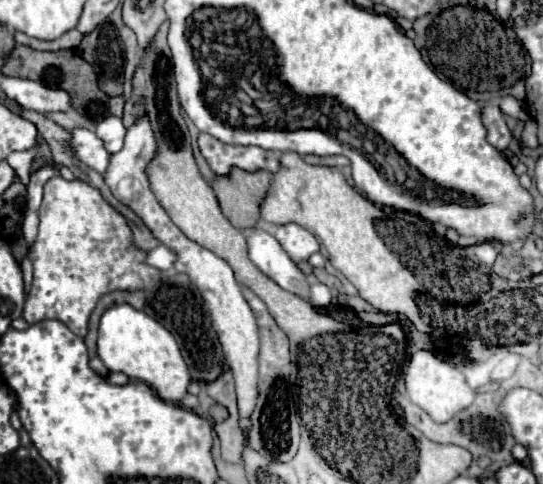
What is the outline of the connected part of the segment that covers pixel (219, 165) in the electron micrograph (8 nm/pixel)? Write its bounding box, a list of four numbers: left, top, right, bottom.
[199,134,279,174]

